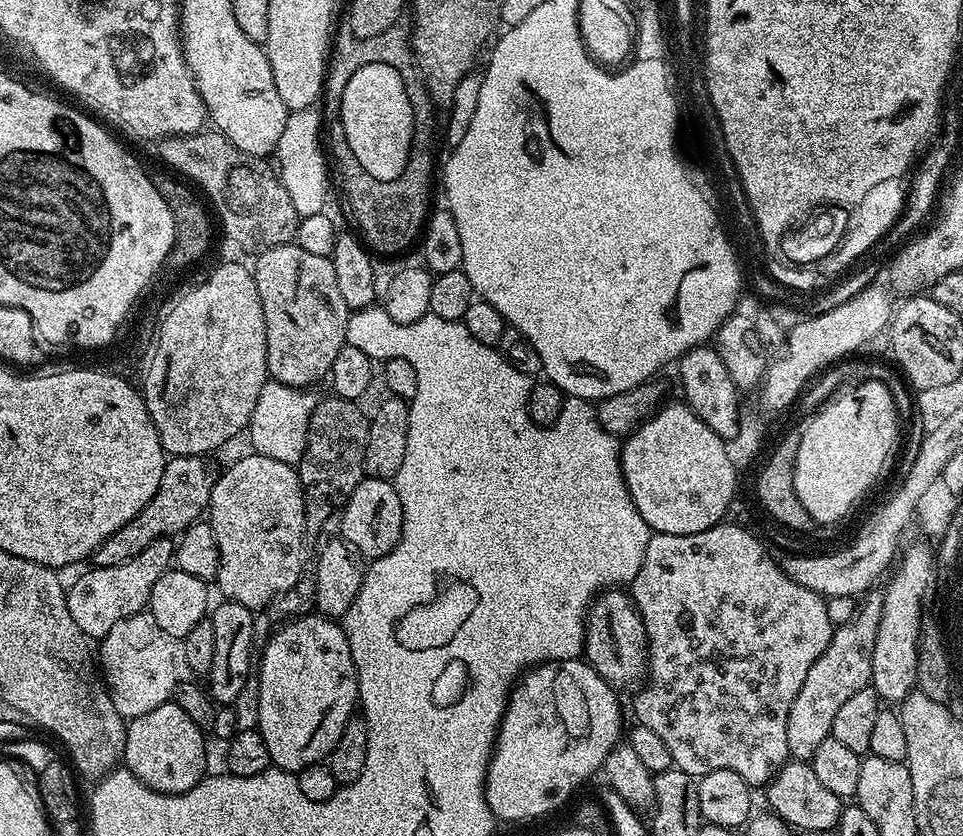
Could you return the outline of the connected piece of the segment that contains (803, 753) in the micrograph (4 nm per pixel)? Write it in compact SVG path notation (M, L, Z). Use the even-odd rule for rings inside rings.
M872 590L863 597L853 616L833 631L830 646L822 650L818 662L810 666L794 706L790 706L790 718L786 718L786 746L792 760L811 761L814 750L832 735L834 717L839 708L858 690L872 683L872 663L874 662L874 638L878 638L878 622L882 618L883 595Z

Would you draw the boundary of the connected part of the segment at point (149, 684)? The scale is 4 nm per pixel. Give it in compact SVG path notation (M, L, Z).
M145 610L122 619L101 637L99 644L98 664L102 679L114 708L124 719L148 714L173 697L178 675L174 652L170 646L172 642L154 622L151 612Z

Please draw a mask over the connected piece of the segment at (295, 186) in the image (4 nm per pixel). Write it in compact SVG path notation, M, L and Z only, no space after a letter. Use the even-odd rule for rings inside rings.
M319 107L289 111L286 130L282 130L282 138L278 138L274 160L280 163L278 175L286 186L286 194L290 194L290 202L294 202L297 216L318 214L328 208L326 206L328 196L330 200L330 169L326 148L322 143L322 112Z

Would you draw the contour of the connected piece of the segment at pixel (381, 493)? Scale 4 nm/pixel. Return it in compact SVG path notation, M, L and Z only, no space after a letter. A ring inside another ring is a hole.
M373 476L357 479L350 498L344 503L340 516L339 535L365 561L371 562L390 554L398 546L402 534L402 502L398 502L398 490L390 480Z

